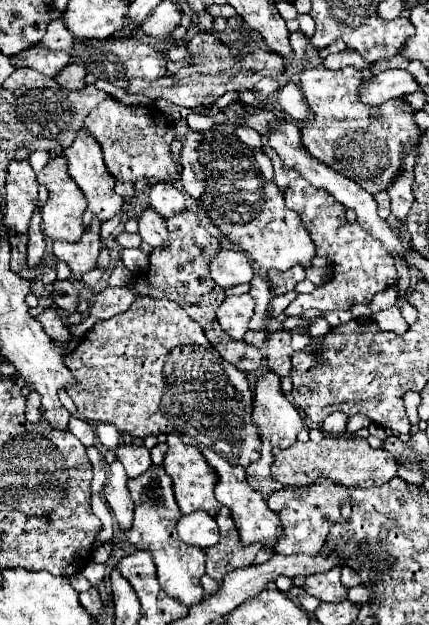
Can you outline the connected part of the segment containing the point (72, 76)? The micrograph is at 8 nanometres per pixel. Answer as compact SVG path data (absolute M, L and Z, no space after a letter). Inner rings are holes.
M68 64L64 70L60 70L54 80L62 86L62 88L68 88L68 90L80 90L84 88L84 76L86 76L86 70L78 64Z

